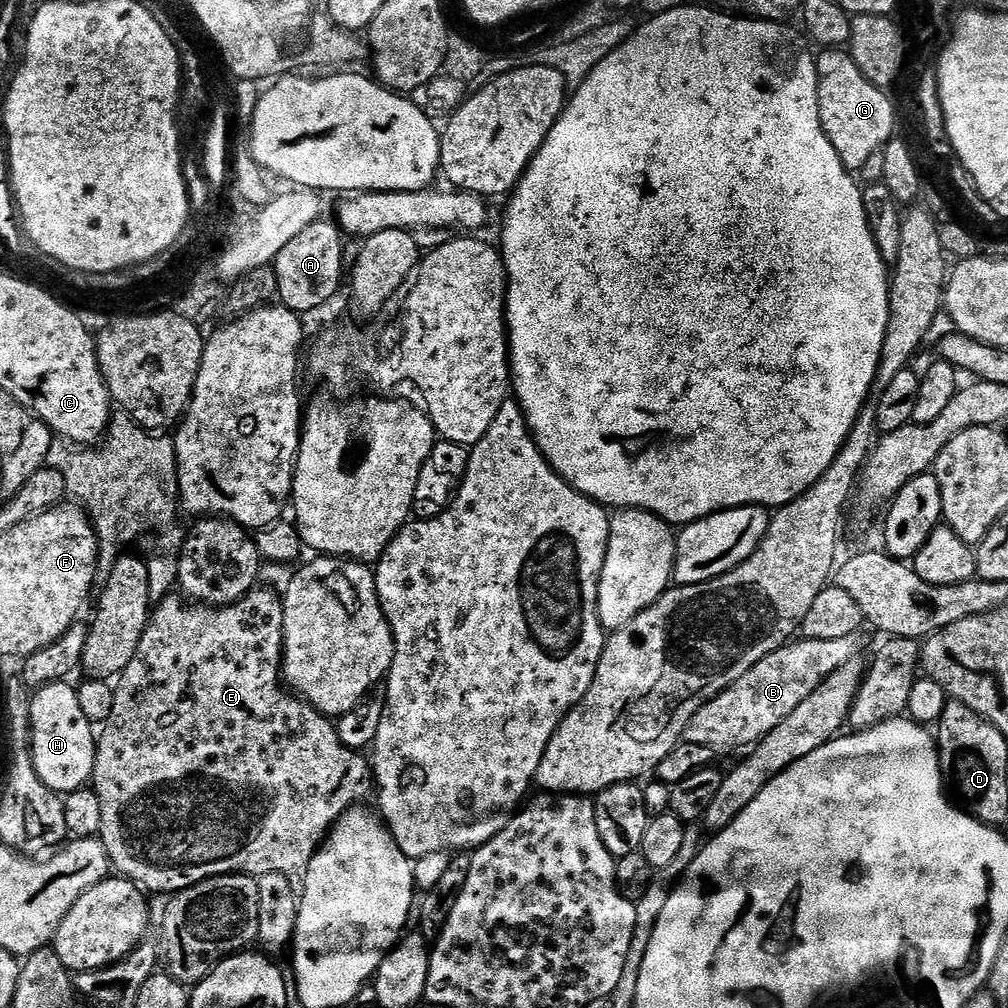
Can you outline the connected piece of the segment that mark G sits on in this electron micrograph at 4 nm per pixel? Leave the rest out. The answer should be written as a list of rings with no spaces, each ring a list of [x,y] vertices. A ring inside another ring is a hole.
[[[829,47],[816,56],[816,73],[818,74],[818,118],[822,122],[822,130],[826,130],[826,138],[830,138],[830,146],[842,158],[842,166],[856,174],[862,166],[866,166],[869,158],[881,155],[888,141],[893,139],[896,128],[896,108],[892,105],[889,93],[883,88],[874,86],[862,70],[858,70],[858,62],[854,62],[851,51],[843,47]]]

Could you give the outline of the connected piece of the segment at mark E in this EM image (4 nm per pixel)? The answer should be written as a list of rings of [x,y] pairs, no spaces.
[[[263,586],[257,587],[255,590],[242,597],[237,604],[226,604],[223,606],[209,606],[206,604],[198,604],[195,602],[185,602],[179,595],[169,594],[159,601],[151,609],[148,625],[142,634],[142,638],[138,642],[138,650],[134,654],[134,658],[130,662],[130,666],[126,666],[126,670],[120,673],[114,684],[114,710],[110,714],[110,718],[103,725],[102,731],[98,736],[96,745],[96,761],[94,762],[94,770],[92,771],[91,787],[98,794],[98,802],[102,802],[102,826],[98,833],[98,839],[104,845],[108,852],[108,859],[111,867],[116,868],[121,877],[134,881],[141,888],[152,892],[168,892],[167,894],[175,894],[184,888],[194,886],[203,880],[209,880],[215,876],[231,876],[233,874],[243,874],[246,876],[255,876],[257,878],[270,874],[271,872],[282,872],[285,874],[299,873],[301,870],[307,869],[308,864],[314,858],[314,854],[319,850],[321,844],[324,843],[329,832],[332,831],[333,824],[348,811],[349,808],[357,807],[371,793],[374,788],[374,777],[370,767],[370,760],[367,755],[361,754],[355,748],[348,748],[344,744],[344,736],[335,728],[333,721],[320,713],[313,704],[307,700],[300,699],[299,696],[293,694],[282,683],[282,661],[284,658],[284,601],[279,595],[276,596],[268,588]]]

